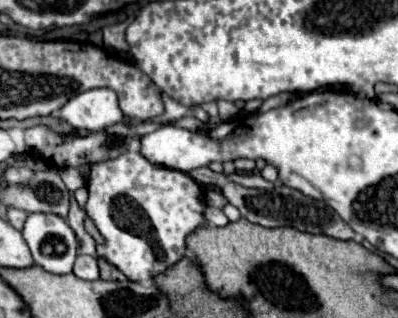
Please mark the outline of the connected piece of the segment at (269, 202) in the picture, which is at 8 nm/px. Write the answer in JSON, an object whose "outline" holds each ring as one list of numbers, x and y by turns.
{"outline":[[195,168,191,172,191,178,201,184,201,186,217,186,225,198,229,200,229,204,233,204,243,218,247,218,249,222,261,224,261,226,269,226,269,228,277,228,277,226,293,226,297,230,303,232,311,232,311,234,327,234,339,240,351,240,353,238,353,230,349,228,349,224,345,224,337,212,333,212,333,208,329,208,325,202,313,200,297,190,291,190,287,186,275,186,273,190,257,190,257,188,243,188,231,180,227,180,225,174,215,174,209,168]]}

